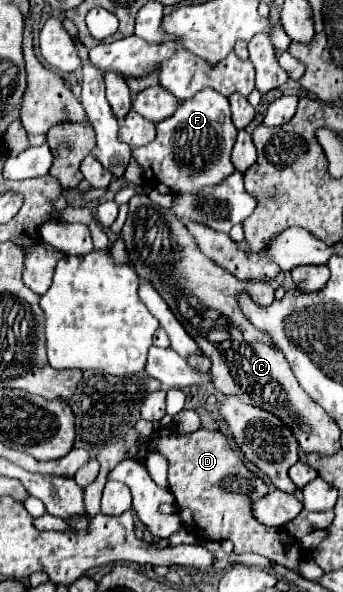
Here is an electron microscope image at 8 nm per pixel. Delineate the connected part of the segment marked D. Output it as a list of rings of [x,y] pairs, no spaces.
[[[175,425],[171,427],[165,427],[165,429],[159,429],[157,433],[153,433],[151,439],[141,439],[134,429],[131,429],[123,441],[119,443],[113,443],[105,449],[99,451],[97,455],[97,461],[101,463],[101,471],[99,471],[99,477],[85,487],[85,511],[89,517],[95,517],[101,509],[99,509],[99,503],[101,503],[101,491],[103,491],[103,485],[107,481],[107,473],[109,469],[113,469],[119,461],[123,459],[135,459],[136,461],[146,461],[147,457],[153,453],[153,451],[159,451],[167,457],[169,461],[169,491],[173,493],[175,497],[175,503],[179,507],[179,517],[181,517],[181,523],[183,523],[183,529],[191,535],[197,537],[197,541],[223,541],[223,539],[229,539],[233,541],[235,545],[235,553],[241,555],[241,553],[257,553],[257,555],[263,555],[271,561],[277,561],[293,571],[299,571],[299,565],[301,561],[305,559],[305,551],[303,547],[299,545],[299,541],[295,537],[291,537],[283,527],[267,527],[263,523],[259,523],[253,513],[251,513],[251,505],[255,501],[259,501],[261,497],[267,495],[267,483],[263,479],[259,479],[257,475],[253,475],[241,461],[241,457],[237,455],[237,451],[233,449],[229,437],[225,437],[223,433],[219,431],[209,431],[209,429],[197,429],[195,433],[189,433],[189,435],[179,435],[175,431]]]

